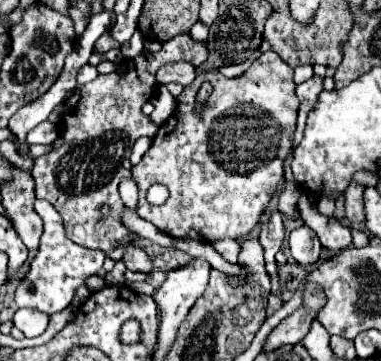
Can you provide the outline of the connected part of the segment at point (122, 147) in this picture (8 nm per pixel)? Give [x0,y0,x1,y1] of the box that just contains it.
[32,33,208,253]

